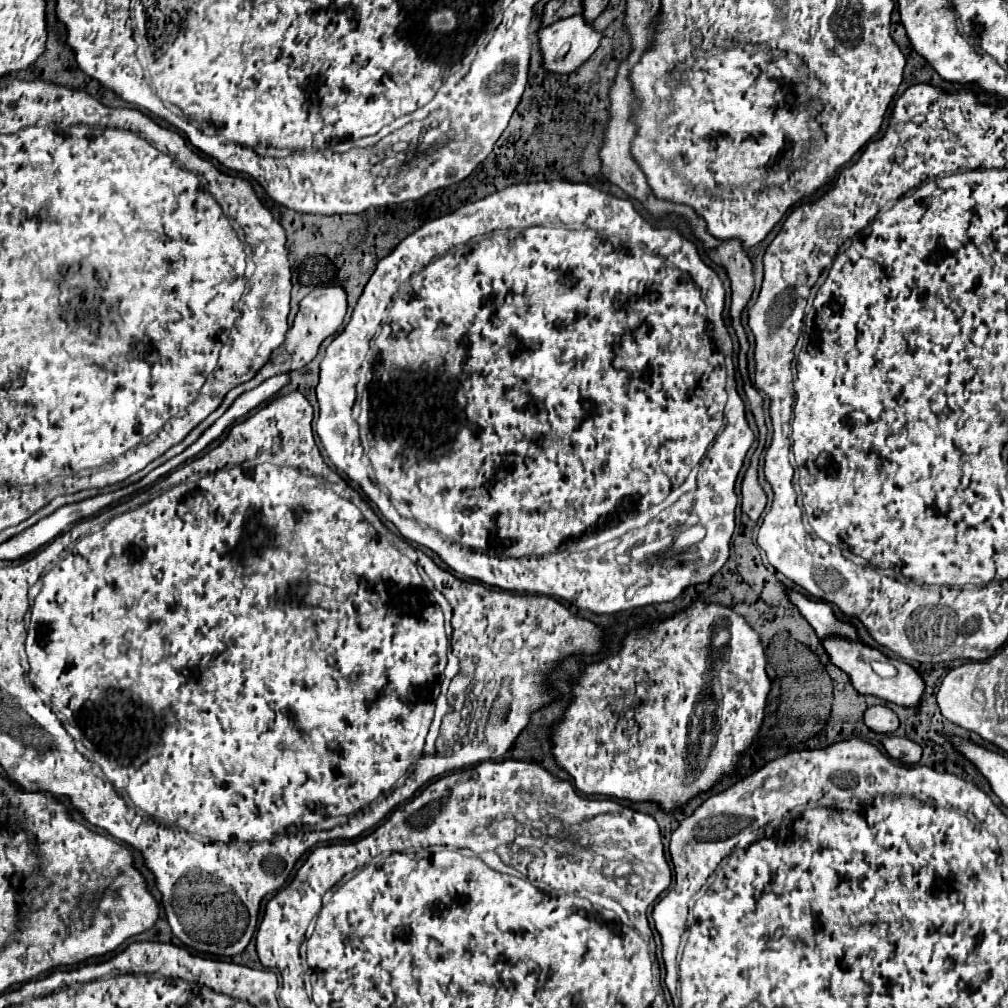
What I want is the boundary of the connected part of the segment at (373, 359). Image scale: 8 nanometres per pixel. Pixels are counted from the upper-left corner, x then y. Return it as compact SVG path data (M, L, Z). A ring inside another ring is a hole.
M569 181L523 182L519 185L509 185L503 191L497 191L481 201L463 205L449 215L423 223L415 233L407 235L385 259L377 263L375 273L367 281L353 309L351 321L331 341L325 359L321 361L321 379L317 385L317 435L331 463L361 487L367 499L379 507L383 517L391 521L405 539L435 551L453 571L457 571L465 579L499 587L503 591L561 597L579 609L589 609L599 615L619 613L649 603L673 601L677 595L683 593L685 587L709 581L729 559L729 543L735 529L737 507L735 483L743 459L753 443L753 431L749 429L745 419L745 405L735 389L735 371L733 367L729 367L727 361L733 353L733 345L721 319L723 305L723 283L717 273L701 261L695 245L683 239L677 231L669 227L657 227L655 223L643 219L633 209L633 203L629 199L617 199L599 189L593 189L591 185ZM359 373L367 373L367 389L361 399L361 425L363 429L367 429L365 447L359 439L359 423L353 419L351 413L357 387L355 377L359 377ZM703 455L705 459L701 467L699 465L698 471L691 472ZM687 514L690 514L693 523L703 525L707 529L703 541L697 543L699 549L687 549L683 553L677 553L661 563L655 563L655 567L641 567L639 561L631 565L615 563L617 541L623 551L629 551L631 547L664 537L671 527L683 522Z

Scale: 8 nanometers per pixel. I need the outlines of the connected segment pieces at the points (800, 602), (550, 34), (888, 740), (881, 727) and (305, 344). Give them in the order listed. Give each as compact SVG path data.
M785 587L785 595L789 599L791 605L795 605L799 609L799 613L807 619L807 623L815 629L815 633L823 639L829 635L841 635L847 639L859 639L855 633L855 627L849 623L841 623L835 619L833 611L829 605L825 605L823 601L811 601L809 597Z
M573 15L573 17L567 17L565 21L557 21L541 29L537 37L539 37L539 49L541 49L541 67L557 75L573 73L575 69L579 69L595 53L601 39L601 35L589 23L585 23L581 15Z
M885 737L883 747L889 753L889 757L899 759L901 763L907 765L915 765L921 759L921 747L915 741L905 737Z
M875 705L875 707L867 709L863 715L863 723L871 731L883 733L883 735L891 735L899 727L897 715L889 707L883 707L883 705Z
M323 287L323 289L315 289L313 293L309 293L309 295L301 301L301 309L299 309L299 313L295 315L295 321L293 321L293 327L291 327L291 331L289 331L289 335L287 335L285 345L279 347L279 349L271 355L269 363L263 365L263 369L261 369L251 381L247 381L247 383L243 383L243 385L239 385L239 387L235 387L235 389L229 391L229 393L225 395L221 407L219 407L215 413L211 413L211 415L201 423L201 429L203 429L203 431L209 429L209 425L213 425L213 423L219 419L219 415L223 415L223 413L231 407L231 403L233 403L243 391L249 391L249 389L257 387L259 383L263 383L265 379L269 379L269 377L273 377L273 375L297 371L297 369L305 367L309 361L313 361L315 355L317 355L317 351L319 351L319 347L321 347L321 343L323 343L329 335L335 335L335 333L339 331L339 327L341 327L341 323L343 323L343 319L345 319L345 313L347 313L347 295L345 295L345 291L343 291L341 287Z

